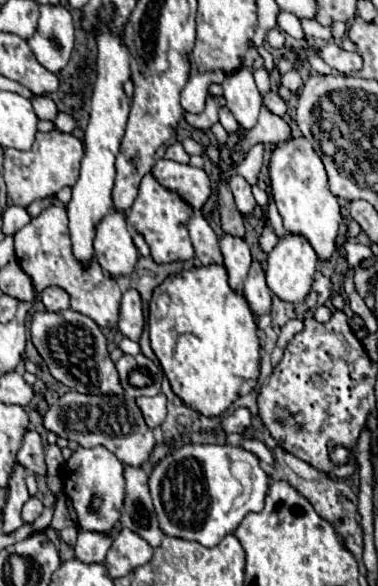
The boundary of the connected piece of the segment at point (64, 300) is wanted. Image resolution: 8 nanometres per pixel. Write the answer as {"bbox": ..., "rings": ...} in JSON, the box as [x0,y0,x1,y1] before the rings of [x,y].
{"bbox":[42,287,70,313],"rings":[[[50,287],[48,291],[44,291],[42,303],[44,303],[46,311],[52,311],[52,313],[58,313],[58,311],[64,311],[70,307],[68,295],[64,291],[60,291],[58,287]]]}

